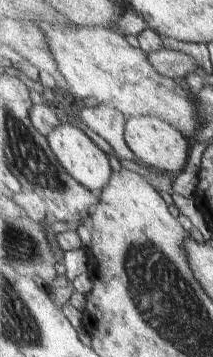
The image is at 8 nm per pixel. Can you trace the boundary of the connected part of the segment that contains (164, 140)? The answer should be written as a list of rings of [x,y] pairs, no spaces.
[[[127,117],[125,137],[128,146],[137,157],[136,162],[170,176],[176,176],[184,169],[192,145],[191,140],[185,137],[174,125],[156,117]]]

